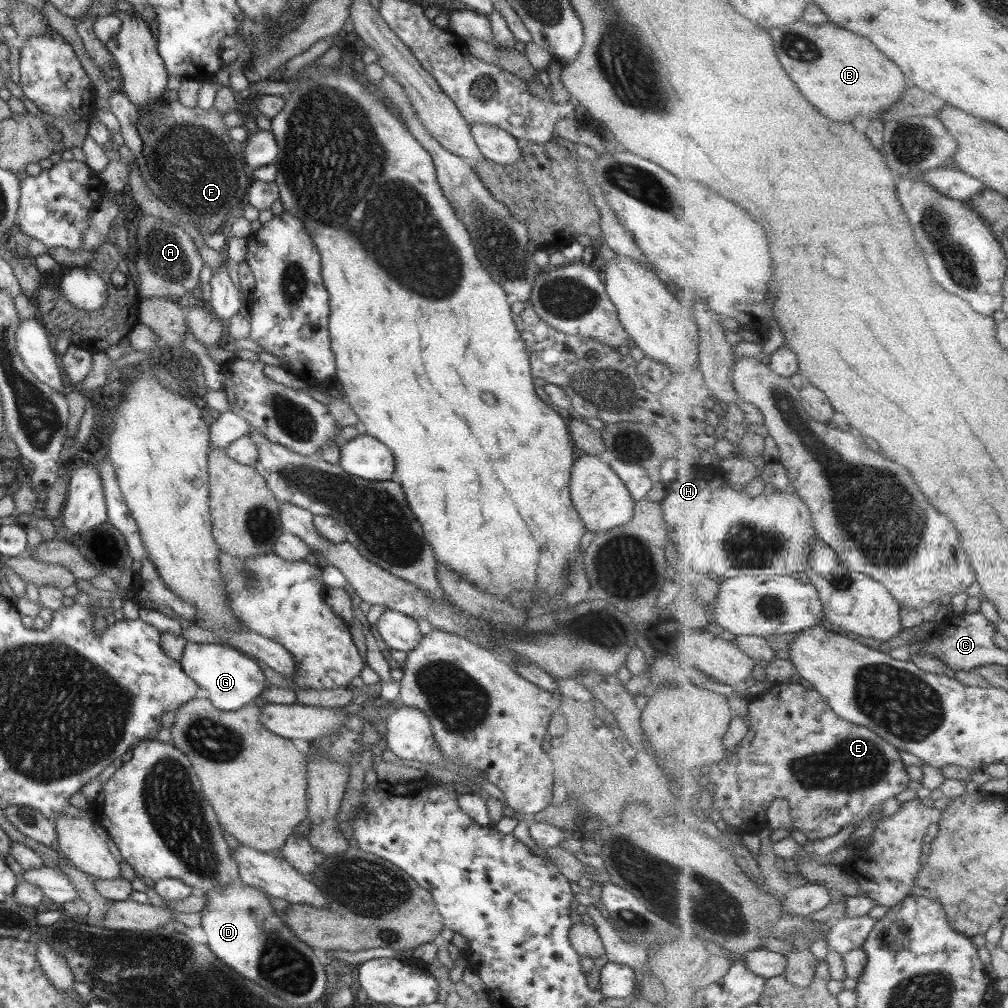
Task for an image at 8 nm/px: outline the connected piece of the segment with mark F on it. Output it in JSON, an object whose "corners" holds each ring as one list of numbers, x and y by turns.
{"corners":[[167,88,161,91,157,100,150,106,148,113,143,113,137,118,137,133,143,143,141,154,149,170,153,172,167,172,167,174,149,174,153,182,167,188,165,205,171,204,173,214,181,214,192,224,197,224,199,231,222,230,229,212,231,216,237,210,237,217,241,216,248,202,246,194,251,183,248,175,247,165,243,156,243,144,231,140,228,134,227,125,223,124,224,114,211,105,207,110,189,108,178,101,178,91,171,91]]}

